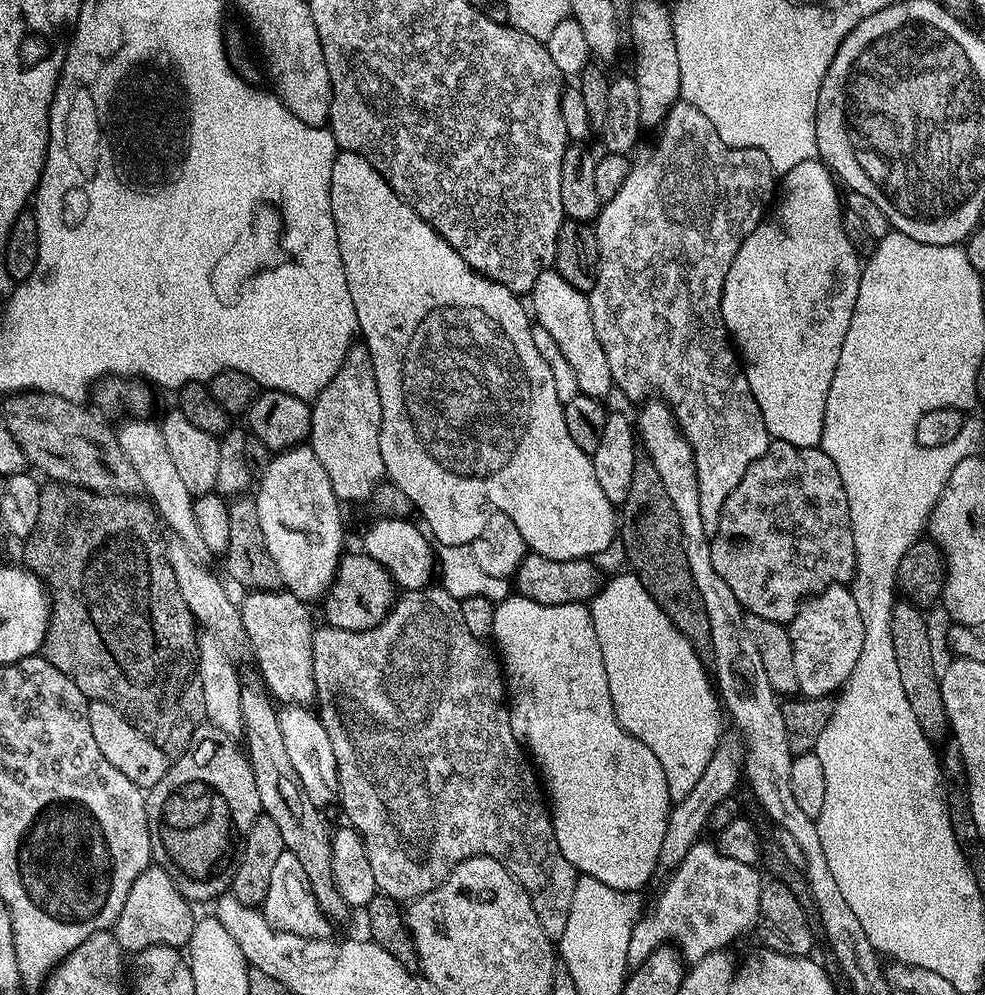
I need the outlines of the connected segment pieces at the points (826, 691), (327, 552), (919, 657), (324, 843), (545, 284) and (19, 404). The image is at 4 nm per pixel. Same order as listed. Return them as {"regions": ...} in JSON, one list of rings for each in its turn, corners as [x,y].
{"regions":[[[[831,584],[805,600],[792,619],[788,633],[794,646],[799,695],[814,697],[839,693],[858,662],[858,654],[862,654],[862,618],[858,615],[851,587]]],[[[296,445],[277,453],[261,473],[256,491],[254,499],[258,506],[258,522],[262,525],[262,538],[266,538],[266,550],[270,550],[270,558],[274,558],[280,584],[302,601],[319,601],[336,577],[346,547],[344,548],[344,520],[340,517],[342,502],[334,494],[330,478],[311,445]]],[[[897,602],[893,605],[890,614],[890,635],[894,638],[894,659],[898,662],[898,675],[902,681],[902,691],[906,693],[906,698],[910,701],[910,710],[914,710],[914,718],[918,718],[918,726],[922,726],[929,740],[939,742],[944,735],[947,737],[950,732],[948,711],[942,702],[940,676],[938,668],[936,672],[936,660],[932,657],[932,636],[928,633],[928,620],[920,612],[923,611],[911,602]]],[[[245,675],[240,685],[240,705],[242,706],[242,742],[246,747],[246,755],[250,766],[254,770],[254,786],[258,786],[258,798],[260,799],[260,811],[263,815],[274,818],[278,825],[278,830],[282,830],[282,842],[285,849],[292,852],[302,862],[306,870],[306,878],[312,887],[314,898],[318,906],[323,910],[329,921],[344,920],[350,915],[350,909],[345,900],[341,898],[336,889],[334,874],[332,873],[332,832],[324,825],[324,816],[316,809],[316,800],[312,800],[306,795],[306,790],[302,790],[302,781],[298,778],[298,773],[294,771],[294,766],[290,763],[290,757],[286,751],[286,745],[282,739],[282,726],[278,726],[280,717],[277,705],[267,688],[264,687],[257,675]]],[[[549,270],[538,274],[538,282],[534,282],[530,299],[530,312],[535,323],[548,331],[554,342],[558,342],[558,350],[562,350],[566,362],[570,362],[570,370],[574,370],[574,378],[578,378],[580,395],[604,398],[608,391],[613,391],[610,362],[606,362],[606,350],[602,350],[602,342],[598,342],[598,334],[594,334],[587,295],[570,286],[562,274]]],[[[25,391],[23,394],[12,394],[7,397],[8,405],[2,412],[2,418],[14,434],[14,442],[22,446],[29,465],[48,475],[49,481],[57,484],[73,484],[91,492],[101,492],[107,496],[136,496],[142,489],[142,478],[133,464],[122,454],[118,446],[116,428],[108,425],[100,416],[95,416],[84,404],[75,404],[66,398],[58,398],[45,392]]]]}

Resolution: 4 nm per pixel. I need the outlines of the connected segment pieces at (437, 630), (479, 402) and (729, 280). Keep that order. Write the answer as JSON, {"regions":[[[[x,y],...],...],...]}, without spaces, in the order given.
{"regions":[[[[429,586],[413,592],[405,591],[388,611],[388,617],[370,630],[355,632],[320,626],[313,631],[314,704],[322,726],[326,726],[326,734],[330,734],[330,742],[334,745],[334,762],[338,762],[340,804],[352,823],[351,827],[364,840],[366,858],[370,858],[370,870],[374,870],[374,882],[383,895],[394,898],[397,902],[417,900],[422,894],[437,888],[466,858],[489,856],[502,862],[502,866],[506,866],[506,870],[510,870],[513,878],[524,887],[526,894],[530,894],[530,902],[534,906],[534,914],[538,914],[538,922],[542,922],[542,930],[546,930],[553,942],[558,942],[562,938],[562,930],[566,930],[566,918],[570,918],[570,902],[574,902],[574,886],[578,873],[574,866],[570,866],[570,862],[566,862],[562,850],[558,850],[550,805],[542,791],[537,769],[530,763],[520,739],[510,726],[510,704],[506,699],[506,677],[501,661],[497,653],[491,647],[488,649],[488,646],[485,641],[470,634],[470,629],[462,619],[460,601],[444,587]]],[[[337,151],[334,158],[334,166],[330,174],[330,210],[334,218],[334,226],[338,234],[338,250],[342,254],[342,266],[346,274],[346,282],[350,286],[350,298],[354,302],[354,310],[356,311],[356,326],[359,335],[362,337],[362,343],[368,348],[370,358],[374,362],[374,382],[378,382],[378,398],[382,402],[382,430],[380,431],[380,445],[382,446],[382,462],[384,463],[385,477],[396,487],[402,494],[406,494],[409,505],[413,509],[420,511],[420,516],[424,519],[423,527],[430,533],[431,539],[437,545],[443,546],[448,550],[460,550],[465,546],[471,545],[472,541],[478,538],[478,534],[482,534],[482,526],[486,519],[486,509],[492,509],[497,512],[505,512],[510,518],[510,522],[514,522],[514,526],[518,526],[518,534],[522,534],[525,545],[531,551],[542,554],[546,558],[554,558],[555,560],[586,560],[596,558],[599,552],[604,552],[612,544],[618,536],[618,512],[614,505],[610,502],[610,498],[606,498],[606,493],[602,491],[602,486],[598,486],[598,478],[594,478],[594,466],[589,453],[578,450],[578,445],[574,443],[574,438],[570,438],[570,434],[566,431],[566,414],[564,413],[564,404],[558,398],[554,387],[554,377],[550,375],[550,366],[546,366],[546,358],[542,358],[542,354],[538,354],[538,350],[534,347],[534,334],[532,333],[533,321],[530,319],[529,309],[526,307],[517,293],[506,290],[506,286],[502,286],[498,282],[494,282],[490,278],[486,278],[480,272],[475,272],[467,262],[462,258],[462,254],[458,254],[458,250],[454,250],[454,246],[450,246],[450,242],[446,242],[446,238],[442,238],[437,234],[422,217],[410,207],[407,202],[399,196],[395,190],[388,185],[386,178],[382,178],[382,174],[378,174],[378,170],[374,170],[374,166],[370,166],[370,162],[366,162],[366,158],[362,158],[353,152]]],[[[814,159],[794,166],[792,172],[783,173],[782,192],[783,188],[784,197],[781,198],[780,205],[778,205],[779,200],[775,205],[775,208],[777,207],[776,213],[774,213],[774,208],[771,215],[760,221],[760,225],[742,242],[742,246],[736,255],[736,260],[730,262],[730,270],[726,274],[724,293],[720,303],[720,316],[724,319],[724,325],[728,331],[731,343],[744,363],[744,373],[750,382],[750,390],[754,394],[754,398],[760,404],[762,418],[766,422],[766,430],[769,437],[782,442],[790,442],[790,446],[814,448],[819,445],[822,438],[824,415],[826,414],[826,398],[830,394],[830,382],[834,382],[834,370],[838,370],[838,354],[842,354],[842,342],[846,342],[846,330],[850,330],[850,318],[854,314],[854,302],[858,298],[862,260],[844,229],[842,192],[827,164],[819,159]]]]}

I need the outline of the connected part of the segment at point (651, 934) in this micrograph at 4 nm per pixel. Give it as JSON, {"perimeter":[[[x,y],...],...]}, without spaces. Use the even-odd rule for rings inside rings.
{"perimeter":[[[697,842],[686,850],[686,854],[677,862],[676,867],[667,873],[664,889],[656,896],[652,909],[645,911],[637,920],[630,934],[630,947],[626,949],[629,969],[642,966],[654,950],[671,946],[684,957],[689,965],[694,965],[715,952],[731,949],[739,936],[757,927],[760,919],[760,890],[762,879],[753,865],[738,862],[735,858],[722,854],[715,843]]]}

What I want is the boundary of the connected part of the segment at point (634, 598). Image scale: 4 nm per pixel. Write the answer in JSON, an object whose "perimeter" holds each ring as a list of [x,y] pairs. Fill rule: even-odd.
{"perimeter":[[[636,575],[616,576],[609,584],[607,581],[597,596],[592,597],[590,611],[618,722],[634,738],[654,750],[654,758],[658,758],[666,770],[670,798],[674,802],[686,798],[686,794],[694,790],[694,782],[702,778],[702,770],[706,770],[706,762],[710,762],[722,735],[722,701],[710,679],[709,669]]]}

